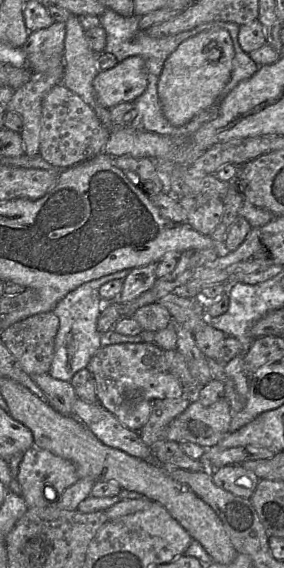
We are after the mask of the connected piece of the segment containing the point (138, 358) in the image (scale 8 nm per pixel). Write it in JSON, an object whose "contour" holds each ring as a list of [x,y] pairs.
{"contour":[[[153,342],[101,346],[90,359],[87,369],[95,380],[98,402],[126,428],[139,431],[147,423],[153,400],[178,400],[185,391],[170,371],[164,351]]]}

